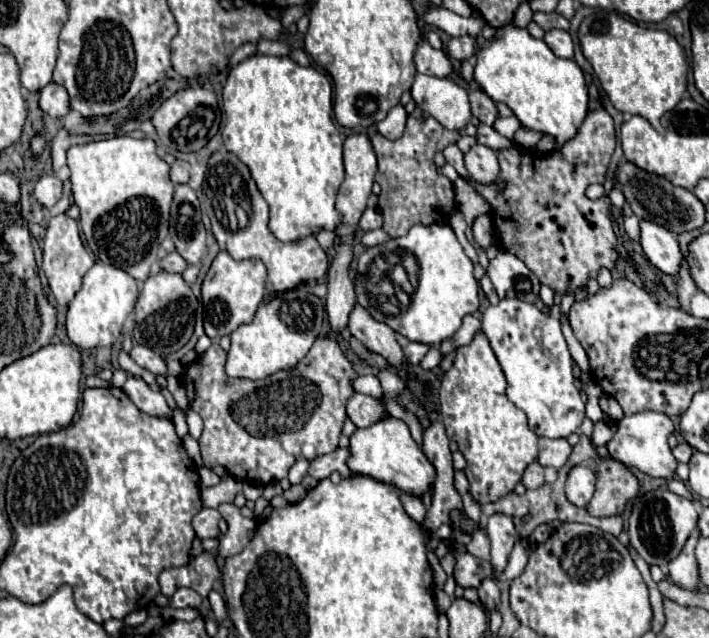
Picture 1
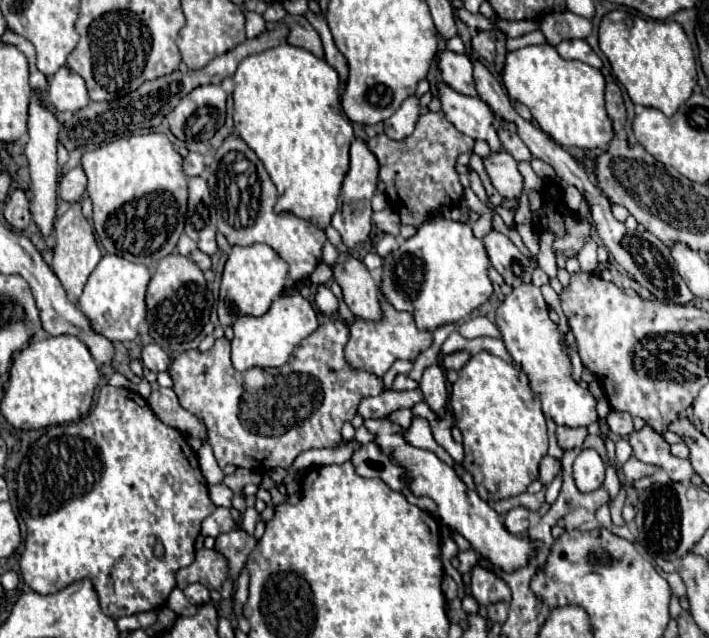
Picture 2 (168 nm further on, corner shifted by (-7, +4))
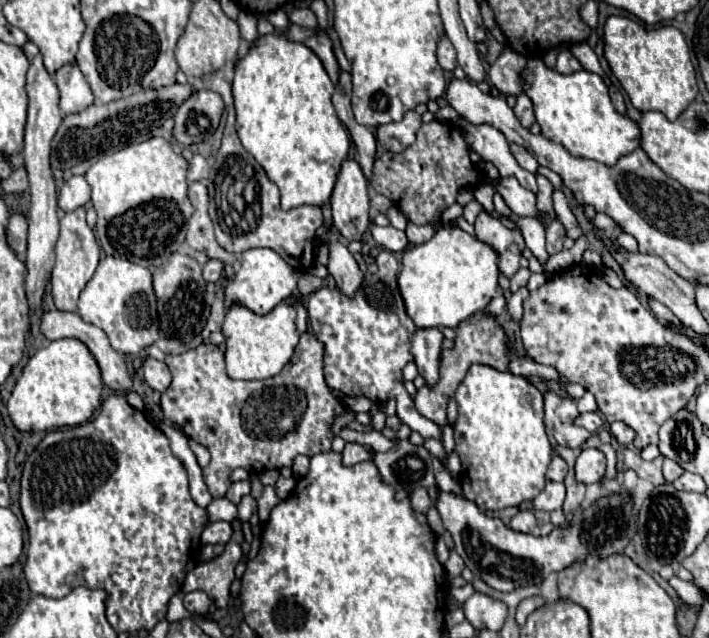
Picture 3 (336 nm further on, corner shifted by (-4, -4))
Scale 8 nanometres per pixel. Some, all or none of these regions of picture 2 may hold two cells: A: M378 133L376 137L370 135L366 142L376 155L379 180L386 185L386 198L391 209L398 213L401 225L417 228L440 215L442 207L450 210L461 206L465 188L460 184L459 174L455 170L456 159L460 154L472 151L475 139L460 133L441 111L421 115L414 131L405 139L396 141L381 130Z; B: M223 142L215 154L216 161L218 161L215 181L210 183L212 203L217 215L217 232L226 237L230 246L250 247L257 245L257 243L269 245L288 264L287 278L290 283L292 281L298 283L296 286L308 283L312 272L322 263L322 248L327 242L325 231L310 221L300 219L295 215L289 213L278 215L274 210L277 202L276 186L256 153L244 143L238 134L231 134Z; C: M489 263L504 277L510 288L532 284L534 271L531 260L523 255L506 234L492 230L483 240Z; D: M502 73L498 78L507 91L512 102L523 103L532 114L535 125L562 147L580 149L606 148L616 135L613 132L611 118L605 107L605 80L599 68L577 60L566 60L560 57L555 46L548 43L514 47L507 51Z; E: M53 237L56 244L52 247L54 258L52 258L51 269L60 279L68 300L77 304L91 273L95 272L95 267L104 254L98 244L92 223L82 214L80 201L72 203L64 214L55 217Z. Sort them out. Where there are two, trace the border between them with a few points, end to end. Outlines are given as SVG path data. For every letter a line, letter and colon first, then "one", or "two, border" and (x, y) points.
A: one
B: one
C: one
D: one
E: one

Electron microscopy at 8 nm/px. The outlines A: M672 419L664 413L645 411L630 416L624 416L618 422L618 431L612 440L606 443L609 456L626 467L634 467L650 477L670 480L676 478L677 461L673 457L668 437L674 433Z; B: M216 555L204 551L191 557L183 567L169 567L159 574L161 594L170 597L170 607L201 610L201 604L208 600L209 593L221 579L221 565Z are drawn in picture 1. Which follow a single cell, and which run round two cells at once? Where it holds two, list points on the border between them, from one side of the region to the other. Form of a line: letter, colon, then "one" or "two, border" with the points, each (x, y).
A: one
B: two, border (169, 596), (179, 587), (184, 586), (194, 589), (205, 601)

